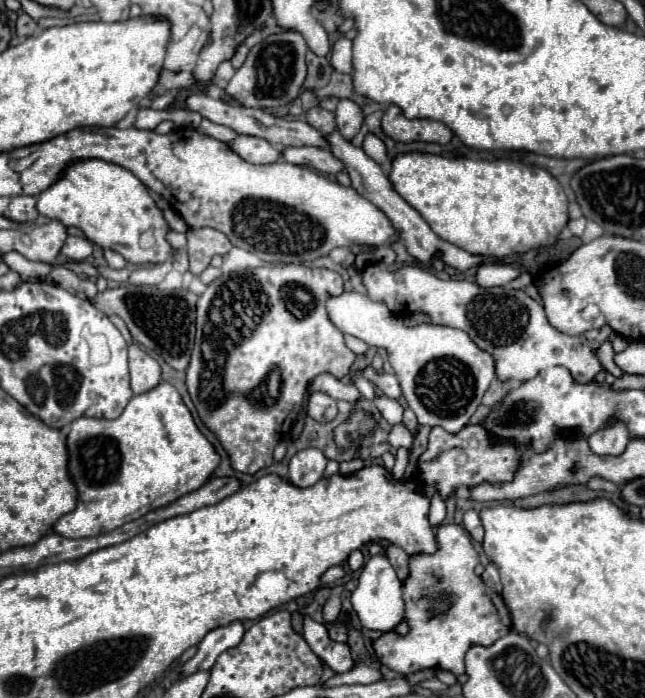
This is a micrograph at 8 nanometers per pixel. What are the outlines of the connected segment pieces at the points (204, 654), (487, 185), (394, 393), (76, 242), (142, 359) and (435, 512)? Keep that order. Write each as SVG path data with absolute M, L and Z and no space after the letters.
M235 621L227 627L217 627L213 631L209 631L205 635L205 639L199 643L199 649L195 653L195 657L191 661L185 663L183 667L183 675L195 673L199 669L211 669L213 663L217 661L217 657L227 651L233 649L235 645L239 645L239 641L243 639L243 623Z
M407 153L393 159L389 179L395 191L421 213L443 241L451 241L451 245L459 245L461 249L467 249L467 253L483 257L509 257L511 253L527 253L531 249L553 245L569 221L569 199L559 181L545 169L521 161L479 161L469 157Z
M367 367L361 375L369 381L373 381L385 393L385 397L389 397L389 399L399 399L401 397L401 387L399 387L399 381L397 381L395 375L387 375L387 373L379 375L373 367Z
M67 237L61 253L63 253L65 257L73 259L73 261L85 261L85 259L91 257L93 247L91 247L91 243L89 243L87 239L83 239L83 237Z
M139 345L129 347L129 371L131 371L131 389L135 395L147 393L161 381L161 367L149 353Z
M435 493L431 500L431 506L429 510L429 522L432 527L439 526L446 517L446 506L438 493Z

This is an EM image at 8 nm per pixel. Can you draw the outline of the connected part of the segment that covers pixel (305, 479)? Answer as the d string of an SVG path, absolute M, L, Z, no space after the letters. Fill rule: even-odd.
M303 449L289 461L289 481L297 487L315 485L327 467L327 457L319 449Z

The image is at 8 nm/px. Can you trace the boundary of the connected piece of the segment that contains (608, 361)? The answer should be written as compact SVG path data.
M605 341L605 343L601 343L601 347L599 347L599 351L597 351L597 355L599 355L599 361L601 361L601 365L613 375L613 377L621 377L623 375L623 371L615 365L615 361L613 361L613 351L611 353L607 353L609 351L609 347L611 347L611 343L609 341Z

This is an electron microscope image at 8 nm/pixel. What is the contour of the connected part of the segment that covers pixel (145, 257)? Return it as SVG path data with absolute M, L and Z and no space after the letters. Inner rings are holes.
M101 159L75 161L75 165L67 167L63 179L59 179L37 197L37 211L49 219L61 221L67 227L79 227L93 245L121 253L129 263L135 265L163 263L175 253L175 249L165 239L169 233L169 225L163 217L163 211L149 195L149 189L131 171ZM151 227L155 231L157 245L165 247L165 257L157 257L161 251L143 249L139 243L141 235Z

